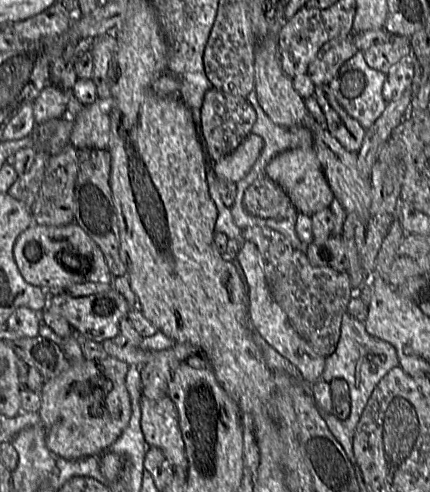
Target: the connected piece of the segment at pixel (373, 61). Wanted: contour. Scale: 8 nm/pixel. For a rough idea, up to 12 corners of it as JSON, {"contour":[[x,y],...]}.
{"contour":[[384,28],[354,34],[368,66],[385,74],[411,56],[409,38]]}

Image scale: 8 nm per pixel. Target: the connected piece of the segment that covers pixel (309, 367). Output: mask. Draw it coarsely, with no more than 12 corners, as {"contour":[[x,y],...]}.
{"contour":[[207,164],[215,231],[238,241],[233,262],[247,289],[253,328],[314,385],[326,357],[274,299],[261,254],[245,240]]}

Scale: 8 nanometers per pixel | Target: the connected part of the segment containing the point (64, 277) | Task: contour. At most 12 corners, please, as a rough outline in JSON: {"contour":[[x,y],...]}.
{"contour":[[74,221],[33,222],[13,254],[47,292],[113,279]]}

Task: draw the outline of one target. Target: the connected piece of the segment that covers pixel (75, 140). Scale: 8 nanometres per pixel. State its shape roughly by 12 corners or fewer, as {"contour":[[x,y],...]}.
{"contour":[[97,99],[75,116],[71,144],[107,149],[112,99]]}

